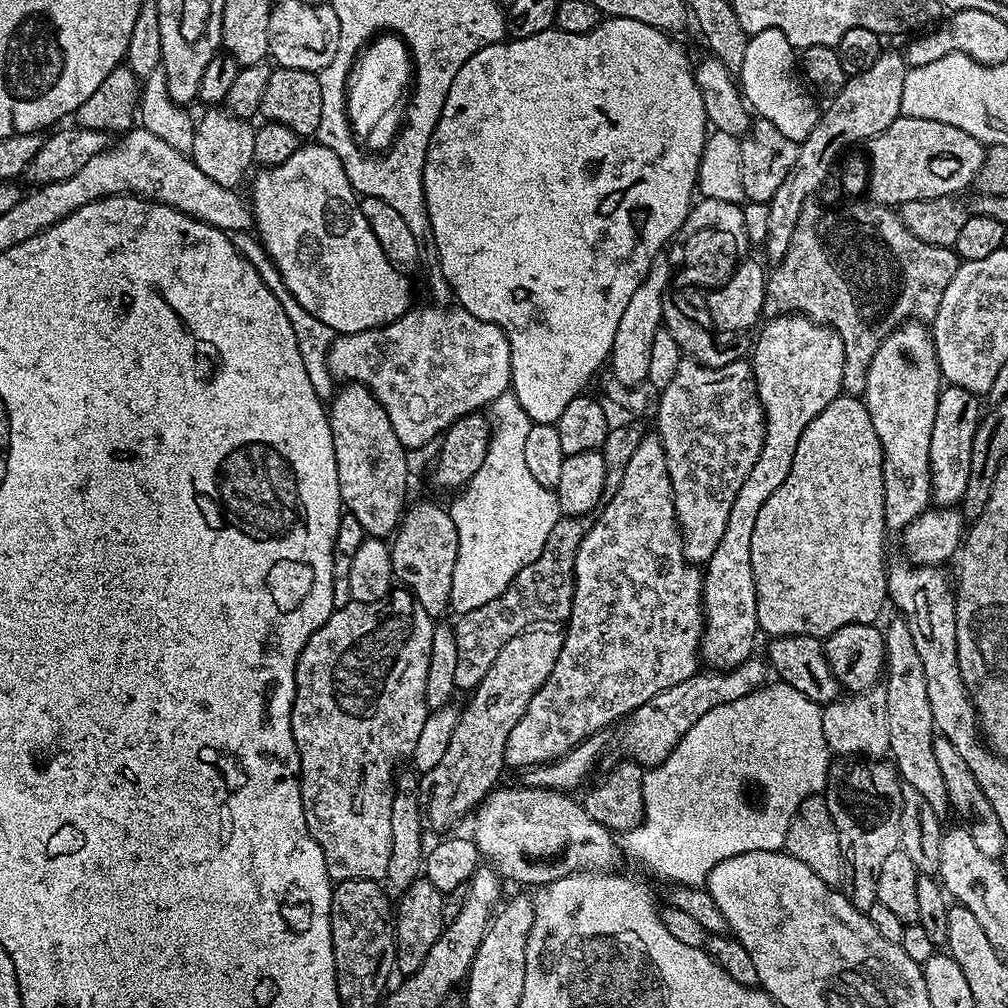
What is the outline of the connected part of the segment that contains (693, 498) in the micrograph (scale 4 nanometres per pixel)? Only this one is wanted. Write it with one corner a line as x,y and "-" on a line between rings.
681,359
676,375
660,393
654,421
655,435
662,442
662,450
666,454
666,470
670,474
684,558
689,564
703,566
722,539
726,521
730,518
730,506
734,506
734,498
738,498
738,490
746,474
750,474
754,462
758,462
758,454
762,450
764,411
756,393
751,363
743,359
730,362
730,366
707,368
696,360

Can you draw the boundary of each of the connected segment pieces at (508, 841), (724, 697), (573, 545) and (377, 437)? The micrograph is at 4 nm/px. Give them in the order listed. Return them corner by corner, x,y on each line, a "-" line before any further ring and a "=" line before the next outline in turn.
497,787
475,809
476,825
470,831
471,839
475,840
481,857
491,862
505,881
513,880
516,884
543,886
558,882
558,878
566,878
575,872
602,872
611,869
612,859
616,856
617,837
606,826
594,822
594,818
586,814
583,803
574,797
575,795
549,788
=
763,659
746,660
736,668
727,670
700,670
695,676
686,678
686,682
678,682
678,686
670,686
670,690
662,690
662,694
654,694
650,702
642,702
623,721
624,729
620,732
620,744
624,747
623,755
631,758
641,766
661,764
672,752
676,743
702,718
702,714
710,714
714,706
722,706
746,697
757,688
765,687
770,676
770,668
=
561,515
560,521
550,530
550,538
546,538
546,546
542,546
542,554
534,562
522,566
518,574
494,602
486,602
486,606
478,606
478,610
470,610
455,621
454,631
458,642
458,663
454,674
457,689
471,690
486,678
486,670
498,658
498,650
510,642
527,628
538,624
554,624
567,621
572,609
574,592
574,566
578,546
582,546
582,538
588,533
590,520
588,516
=
345,383
332,397
327,409
338,466
340,503
347,515
362,522
362,530
369,537
391,537
400,526
400,517
404,515
409,499
406,449
398,442
398,434
394,434
386,410
366,386

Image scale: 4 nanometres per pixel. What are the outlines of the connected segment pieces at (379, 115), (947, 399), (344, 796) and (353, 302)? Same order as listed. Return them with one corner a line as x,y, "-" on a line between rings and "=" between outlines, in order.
372,36
370,42
364,44
364,58
358,62
344,88
346,122
352,131
351,141
357,149
367,144
376,148
380,140
388,146
398,139
398,130
402,130
396,124
398,106
402,98
410,98
415,80
416,77
412,76
412,54
408,54
400,42
388,36
=
948,384
941,387
938,410
934,410
934,430
930,433
930,482
932,483
932,504
942,508
956,508
966,494
966,481
970,478
970,454
974,451
974,434
980,425
982,415
981,397
962,386
=
403,586
393,587
388,596
376,602
365,604
351,603
344,608
337,608
330,618
314,634
310,634
310,642
302,650
296,667
296,693
292,703
292,733
300,755
300,793
302,806
306,814
308,833
322,846
322,854
326,858
328,874
333,881
341,880
374,880
383,881
389,865
391,850
390,802
392,789
398,771
396,763
407,761
411,757
414,746
418,746
418,737
422,726
426,726
429,706
426,702
426,670
430,666
430,642
434,627
433,617
422,610
422,606
414,598
414,594
=
319,142
305,143
290,158
286,158
286,162
281,164
273,164
264,166
259,169
260,173
256,177
253,175
252,180
252,196
250,195
250,203
252,205
252,215
254,217
254,232
258,237
262,252
268,255
271,267
274,269
279,283
284,283
284,288
289,292
291,299
303,308
309,311
314,318
324,322
335,334
345,336
346,334
358,334
362,330
374,330
380,328
399,317
408,313
413,307
412,301
412,284
407,280
405,273
396,265
390,262
390,258
386,258
386,254
382,250
382,246
378,246
378,238
374,238
374,230
368,228
366,218
360,209
361,197
352,188
352,179
346,174
344,169
344,161
338,158
338,154
334,154
334,150
327,148
325,144

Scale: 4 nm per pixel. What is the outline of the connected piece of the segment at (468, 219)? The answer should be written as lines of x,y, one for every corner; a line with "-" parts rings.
609,16
601,19
600,24
594,26
594,30
590,30
586,34
570,34
553,26
546,29
542,34
534,34
534,38
522,38
521,40
508,38
501,43
491,44
482,50
478,50
478,54
474,54
466,62
466,66
462,66
462,70
458,70
458,75
454,77
454,82
450,85
450,90
446,94
446,106
442,106
438,126
434,126
430,146
426,150
424,193
426,194
426,210
436,243
436,252
440,255
440,272
452,288
452,295
459,307
465,308
470,314
474,314
474,318
482,318
482,322
490,322
494,326
498,326
506,334
510,346
510,370
512,371
510,391
516,395
522,410
526,410
526,414
534,424
555,424
558,418
562,418
562,410
566,410
566,405
575,396
581,395
587,389
584,387
591,382
592,375
603,364
605,367
609,363
612,347
614,346
614,333
618,331
618,321
622,319
622,313
625,312
626,306
630,303
634,290
638,290
638,286
642,286
642,278
646,278
646,274
652,265
652,259
665,251
666,245
684,225
684,219
688,217
688,212
694,203
694,197
697,195
698,162
702,158
704,140
708,137
710,125
702,102
700,87
696,85
693,65
691,63
688,65
687,54
668,36
671,35
665,29
646,26
646,22
638,22
634,18

